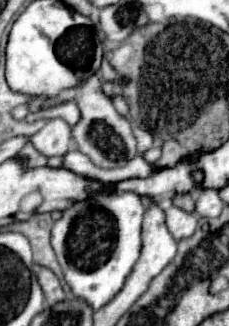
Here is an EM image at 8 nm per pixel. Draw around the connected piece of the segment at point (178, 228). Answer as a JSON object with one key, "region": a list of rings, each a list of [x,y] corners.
{"region":[[[172,205],[166,209],[166,225],[168,225],[168,231],[174,235],[174,239],[190,237],[196,229],[196,223],[198,223],[198,217],[182,211],[180,207]]]}

